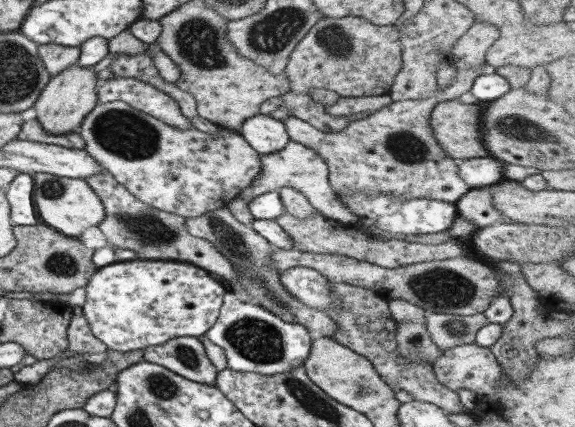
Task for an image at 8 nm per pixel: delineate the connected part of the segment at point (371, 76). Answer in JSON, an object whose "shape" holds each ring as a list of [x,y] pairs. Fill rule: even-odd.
{"shape":[[[357,16],[321,17],[289,53],[284,68],[289,88],[295,93],[305,94],[310,94],[313,89],[327,89],[340,97],[385,95],[389,92],[389,87],[402,65],[399,36],[398,29],[393,25],[377,26]]]}

